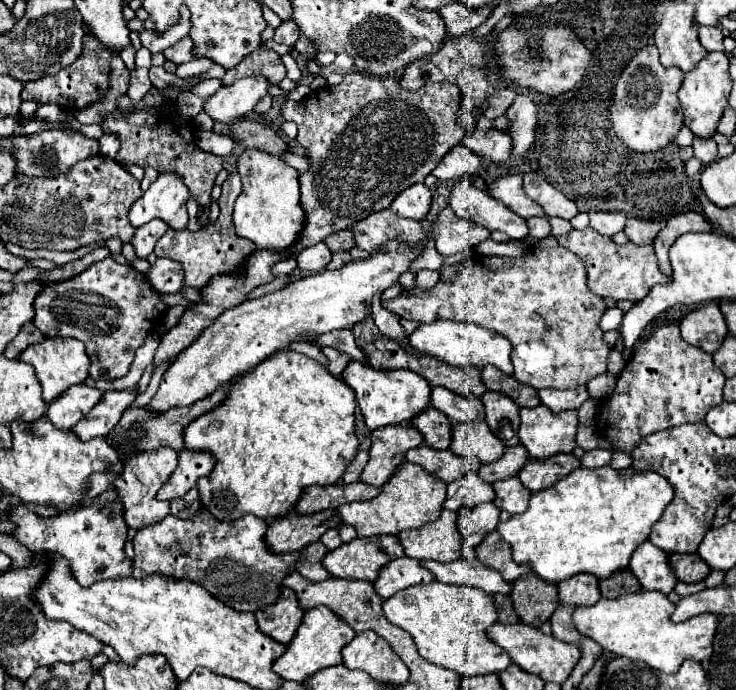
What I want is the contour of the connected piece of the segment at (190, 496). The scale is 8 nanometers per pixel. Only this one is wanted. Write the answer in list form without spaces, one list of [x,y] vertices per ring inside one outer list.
[[[192,488],[182,498],[170,500],[170,508],[172,508],[170,514],[176,516],[176,518],[192,518],[202,508],[202,502],[200,502],[200,496],[198,496],[198,488]]]

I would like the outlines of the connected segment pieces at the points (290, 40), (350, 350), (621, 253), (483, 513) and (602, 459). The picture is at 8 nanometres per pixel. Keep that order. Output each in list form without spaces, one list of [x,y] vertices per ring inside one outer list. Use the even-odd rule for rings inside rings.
[[[282,22],[276,30],[274,30],[274,40],[278,44],[286,44],[286,46],[294,46],[296,40],[300,36],[300,30],[294,22]]]
[[[346,328],[346,330],[332,330],[332,332],[326,332],[326,334],[318,336],[318,338],[314,340],[314,344],[316,344],[318,348],[332,346],[332,348],[336,348],[336,350],[340,350],[340,352],[346,352],[352,360],[358,360],[358,362],[364,362],[364,364],[366,364],[366,356],[364,356],[362,350],[356,346],[356,342],[354,342],[354,334],[352,334],[350,328]]]
[[[590,228],[572,230],[570,234],[560,236],[558,242],[566,246],[568,250],[572,250],[574,254],[578,254],[580,258],[586,258],[588,288],[596,296],[614,298],[614,300],[630,300],[636,304],[636,302],[642,302],[656,284],[670,282],[670,278],[662,274],[658,268],[658,260],[656,260],[652,244],[638,246],[638,244],[628,242],[624,246],[618,246],[612,242],[612,238],[600,236],[596,230],[590,230]]]
[[[492,502],[478,504],[478,506],[472,506],[472,508],[470,506],[460,508],[458,524],[460,524],[460,530],[462,530],[464,542],[478,546],[482,542],[482,538],[496,528],[498,514],[500,514],[500,510]]]
[[[596,448],[596,450],[584,452],[582,466],[586,466],[586,468],[600,468],[600,466],[608,466],[610,460],[612,460],[612,452],[602,450],[602,448]]]

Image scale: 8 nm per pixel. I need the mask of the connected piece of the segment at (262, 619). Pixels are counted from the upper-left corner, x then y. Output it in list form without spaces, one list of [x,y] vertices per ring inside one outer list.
[[[290,588],[280,592],[280,598],[266,606],[264,610],[256,612],[258,628],[280,644],[288,644],[304,616],[304,610],[298,606],[296,594]]]

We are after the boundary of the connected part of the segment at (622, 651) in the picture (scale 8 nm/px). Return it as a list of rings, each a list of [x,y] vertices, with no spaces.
[[[636,592],[626,594],[616,600],[598,600],[594,606],[578,606],[572,614],[572,622],[580,634],[596,640],[604,650],[626,656],[632,660],[642,660],[648,666],[662,672],[678,672],[684,660],[704,662],[710,658],[710,642],[716,630],[716,616],[700,614],[682,624],[670,622],[674,604],[662,592]]]

